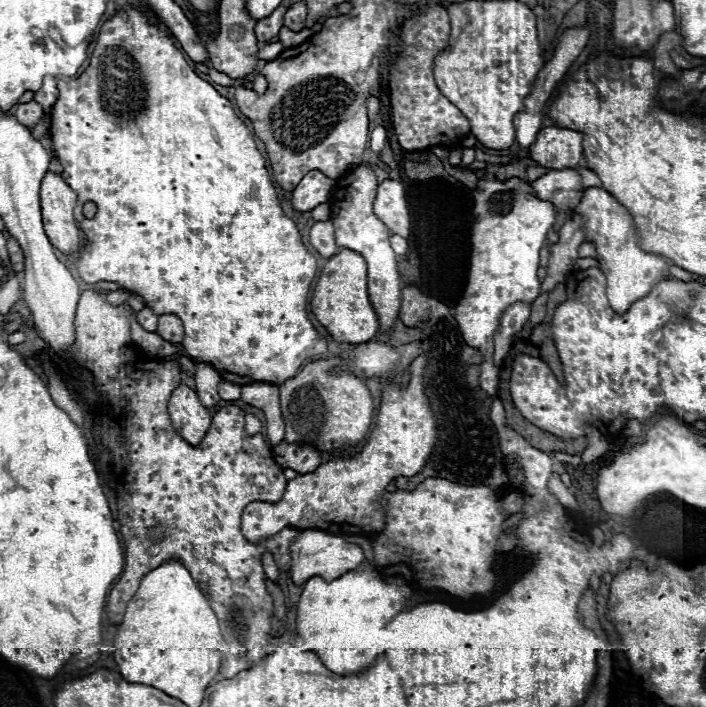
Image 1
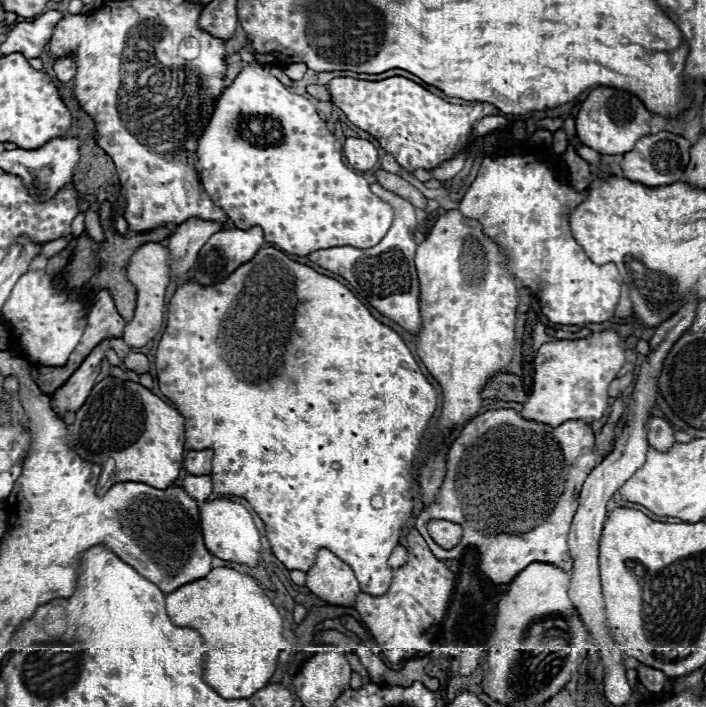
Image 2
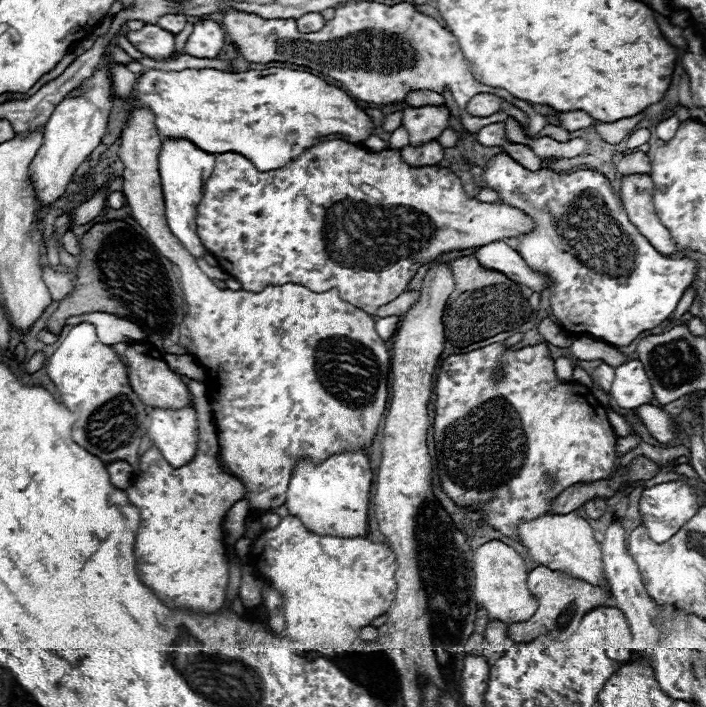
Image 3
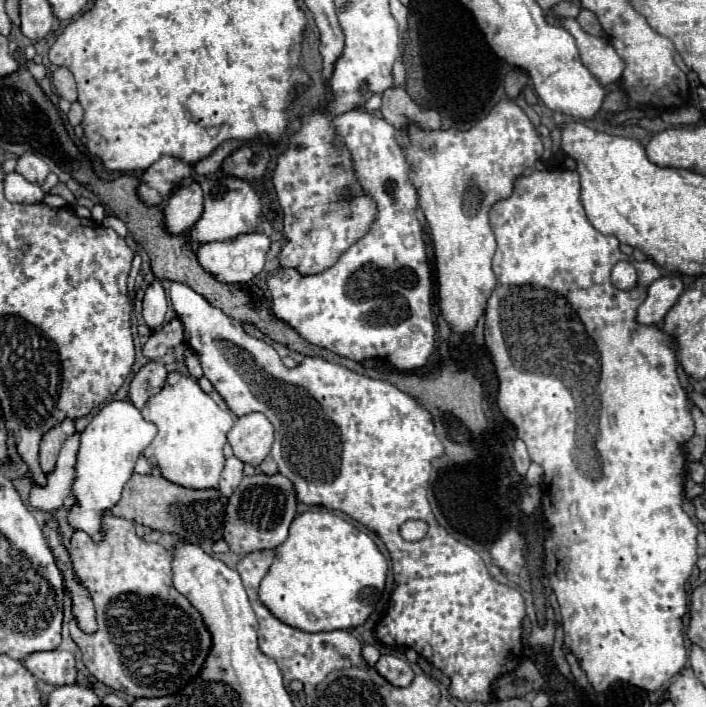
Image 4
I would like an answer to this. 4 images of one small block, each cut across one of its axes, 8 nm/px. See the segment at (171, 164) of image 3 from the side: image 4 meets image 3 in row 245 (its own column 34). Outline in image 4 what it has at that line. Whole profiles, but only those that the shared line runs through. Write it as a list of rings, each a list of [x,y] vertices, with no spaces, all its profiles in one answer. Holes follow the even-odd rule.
[[[10,172],[4,176],[4,194],[10,202],[22,202],[22,204],[34,204],[44,200],[42,186],[28,182],[18,172]]]

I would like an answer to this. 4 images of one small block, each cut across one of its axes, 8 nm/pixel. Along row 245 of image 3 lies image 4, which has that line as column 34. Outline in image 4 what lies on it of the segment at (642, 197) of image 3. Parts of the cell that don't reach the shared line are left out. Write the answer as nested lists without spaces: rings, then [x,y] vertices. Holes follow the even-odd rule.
[[[48,650],[48,652],[32,652],[22,664],[42,682],[52,686],[74,684],[76,682],[76,666],[74,654],[66,650]]]

